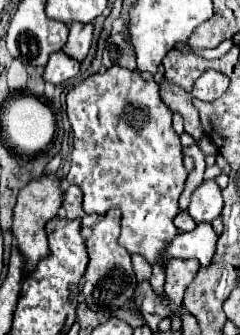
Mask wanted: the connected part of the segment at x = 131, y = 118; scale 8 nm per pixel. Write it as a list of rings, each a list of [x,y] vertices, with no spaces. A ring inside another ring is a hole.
[[[113,66],[105,72],[95,72],[81,84],[77,84],[67,94],[67,118],[73,128],[73,152],[71,170],[67,174],[69,184],[77,184],[83,190],[83,210],[87,214],[105,214],[109,208],[119,208],[122,212],[121,236],[119,244],[131,254],[141,254],[149,264],[159,258],[169,262],[171,258],[197,258],[201,266],[213,262],[217,234],[211,223],[197,224],[195,230],[177,234],[173,220],[179,212],[177,200],[183,192],[187,170],[181,158],[181,140],[171,126],[173,112],[159,96],[159,86],[155,80],[143,80],[137,70],[127,70]]]

